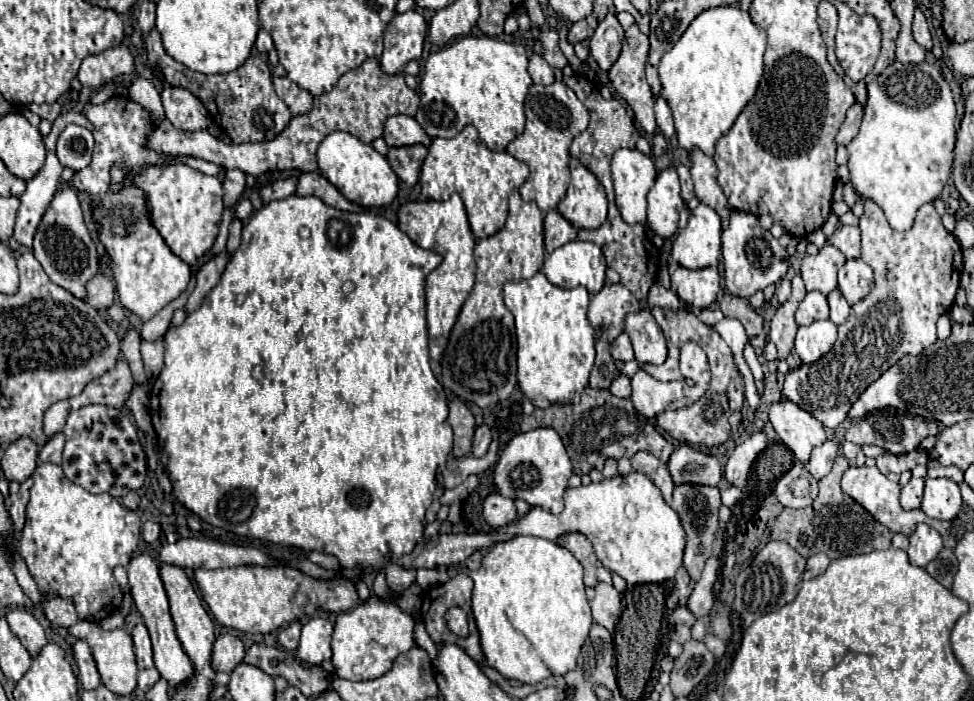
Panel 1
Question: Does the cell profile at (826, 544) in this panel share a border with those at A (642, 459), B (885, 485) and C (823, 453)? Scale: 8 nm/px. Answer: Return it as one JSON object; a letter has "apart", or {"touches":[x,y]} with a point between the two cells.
{"A":"apart","B":{"touches":[860,503]},"C":{"touches":[831,467]}}

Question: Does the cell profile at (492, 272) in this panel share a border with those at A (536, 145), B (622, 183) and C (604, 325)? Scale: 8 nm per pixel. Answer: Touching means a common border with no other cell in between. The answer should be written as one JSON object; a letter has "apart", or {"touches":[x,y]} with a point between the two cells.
{"A":{"touches":[530,200]},"B":"apart","C":"apart"}

